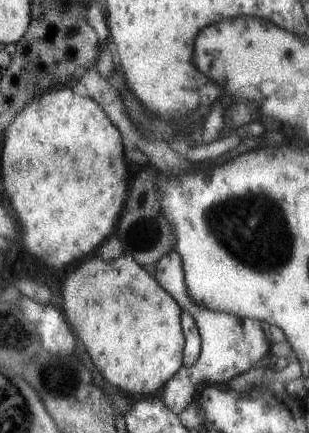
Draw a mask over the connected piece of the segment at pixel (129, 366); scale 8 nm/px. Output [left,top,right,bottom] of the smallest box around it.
[65,255,186,399]

